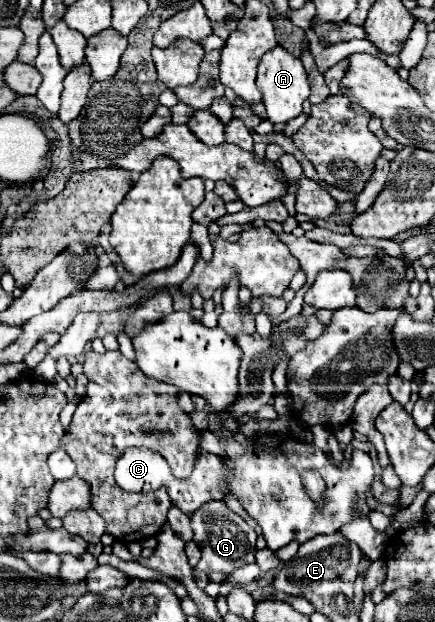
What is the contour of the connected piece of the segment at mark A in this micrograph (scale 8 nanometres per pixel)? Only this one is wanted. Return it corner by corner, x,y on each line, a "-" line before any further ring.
280,46
266,52
266,56
262,58
262,62
258,66
256,84
258,84
258,88
264,96
266,114
268,114
268,120
272,124
288,122
290,118
298,116
302,112
304,100
308,100
308,96
310,96
310,84
308,84
308,76
306,76
306,70
304,70
302,62
298,58
294,58
292,54
288,54

